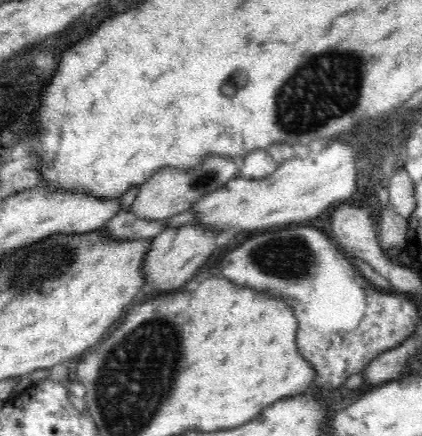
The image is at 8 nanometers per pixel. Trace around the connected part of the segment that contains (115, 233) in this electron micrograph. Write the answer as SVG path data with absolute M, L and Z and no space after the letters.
M122 210L112 220L108 220L100 231L106 231L112 239L152 239L167 228L166 224L166 220L144 220L132 214L132 210Z

